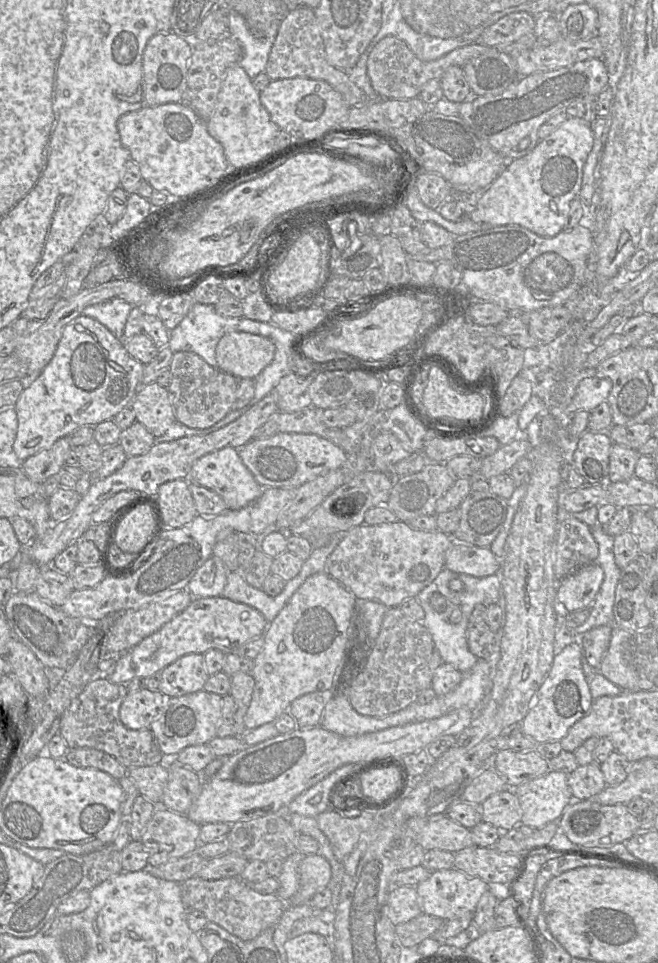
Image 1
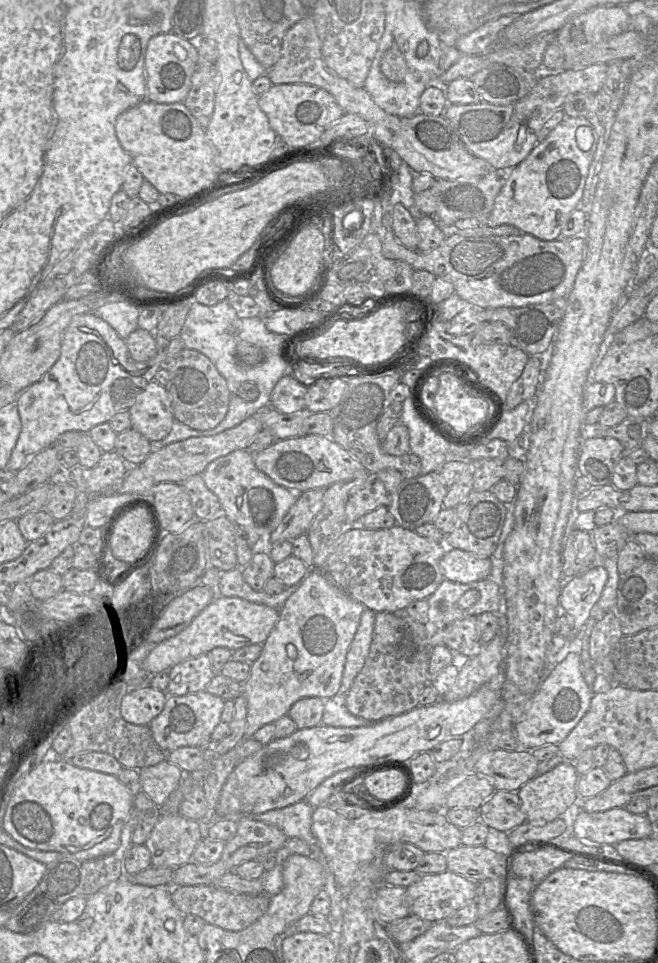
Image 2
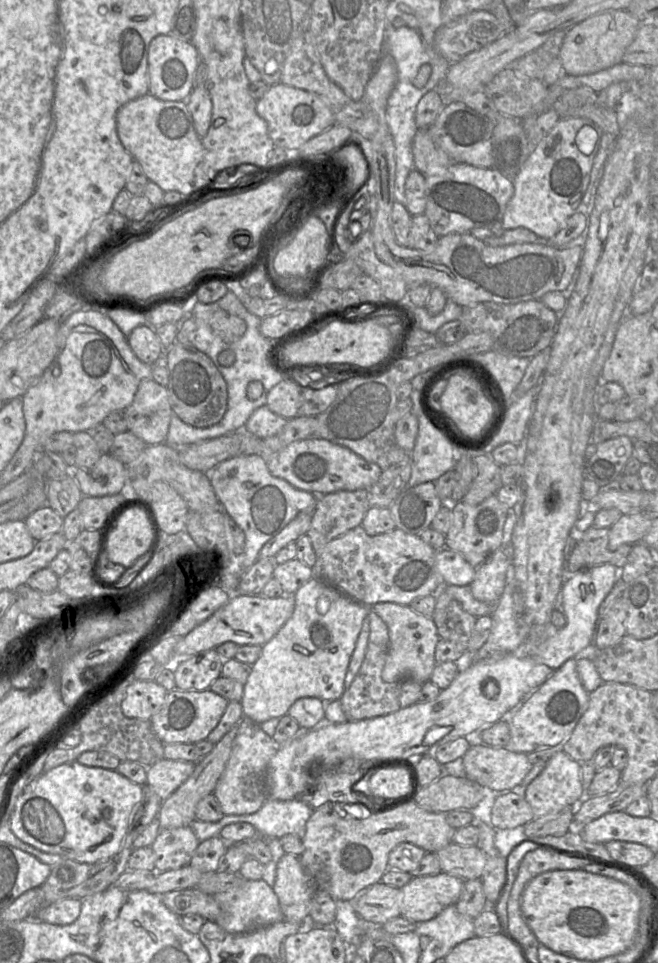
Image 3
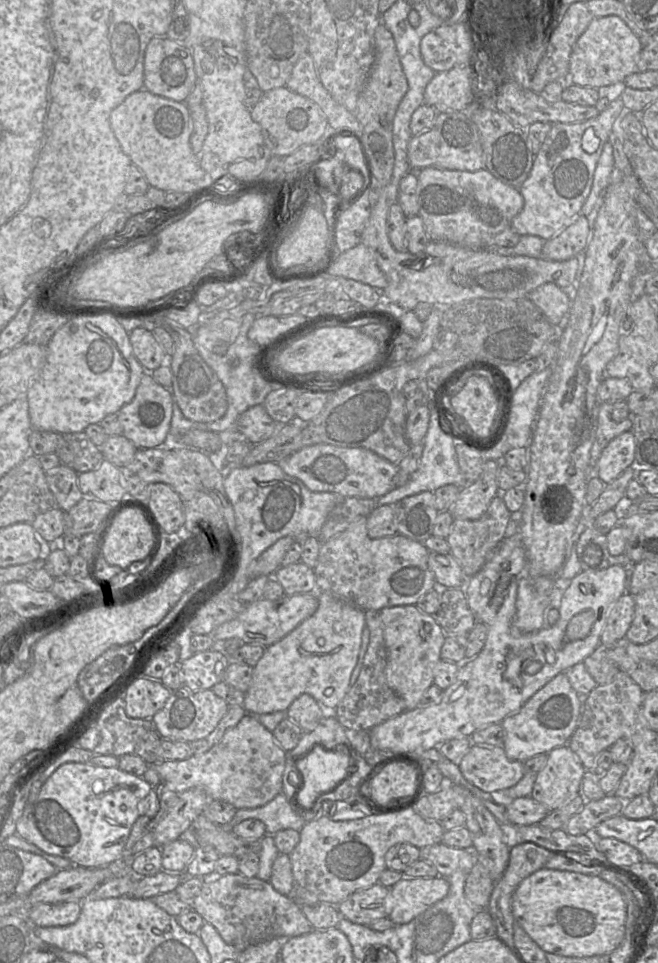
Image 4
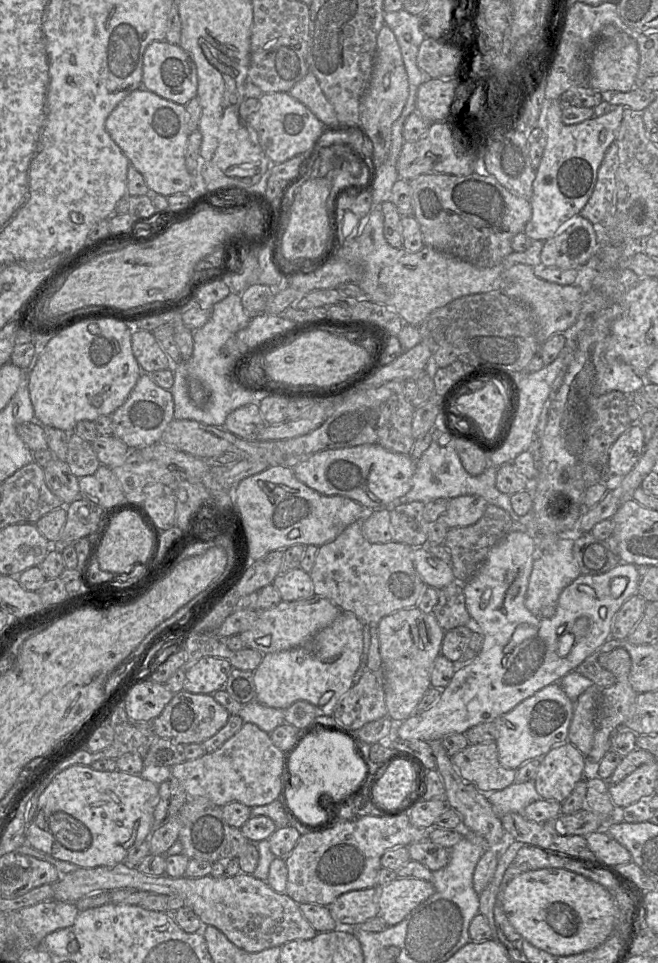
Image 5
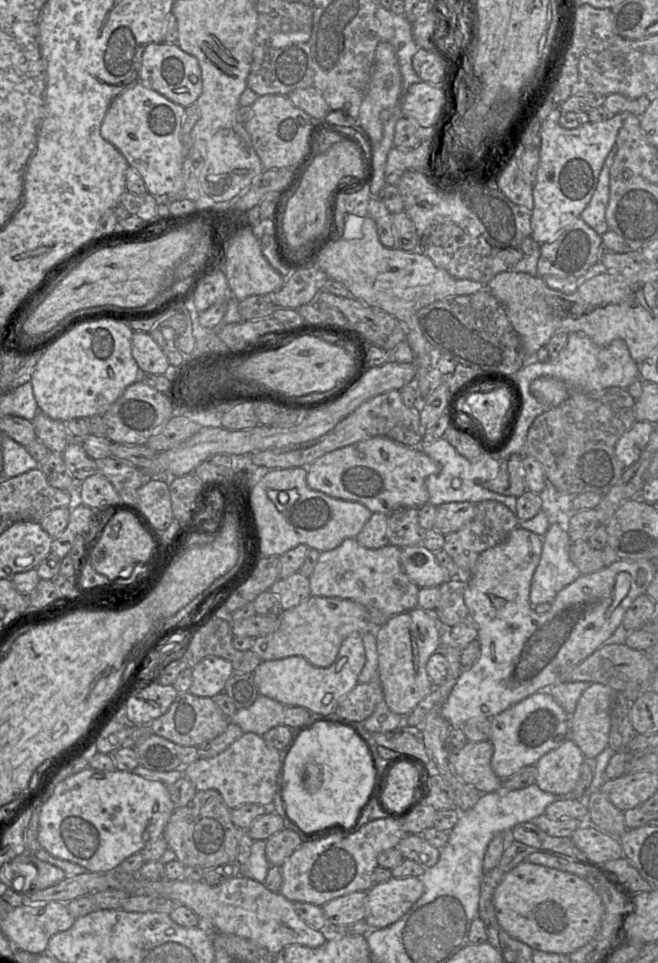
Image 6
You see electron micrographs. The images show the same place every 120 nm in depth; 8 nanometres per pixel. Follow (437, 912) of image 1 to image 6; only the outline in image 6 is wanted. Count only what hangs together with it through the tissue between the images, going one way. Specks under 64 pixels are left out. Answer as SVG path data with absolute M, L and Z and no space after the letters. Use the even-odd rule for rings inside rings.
M391 877L386 882L374 883L366 892L364 920L373 929L388 927L403 917L423 892L419 877Z

